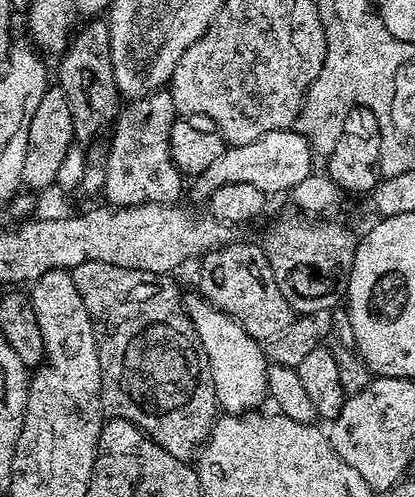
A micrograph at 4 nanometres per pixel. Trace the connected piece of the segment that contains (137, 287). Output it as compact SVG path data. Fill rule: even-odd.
M84 262L72 270L76 290L80 298L84 298L84 306L94 323L94 337L98 340L98 357L100 358L100 374L102 375L102 411L107 417L119 420L130 420L141 432L156 441L156 443L168 450L172 458L180 458L187 462L193 461L198 453L202 451L202 446L206 439L210 437L210 431L214 429L214 421L220 415L216 390L212 386L212 370L208 366L208 358L200 346L200 338L190 321L190 315L184 307L183 293L178 293L176 285L170 281L171 277L166 274L159 275L157 272L145 272L144 270L132 270L124 266L112 266L108 262Z

